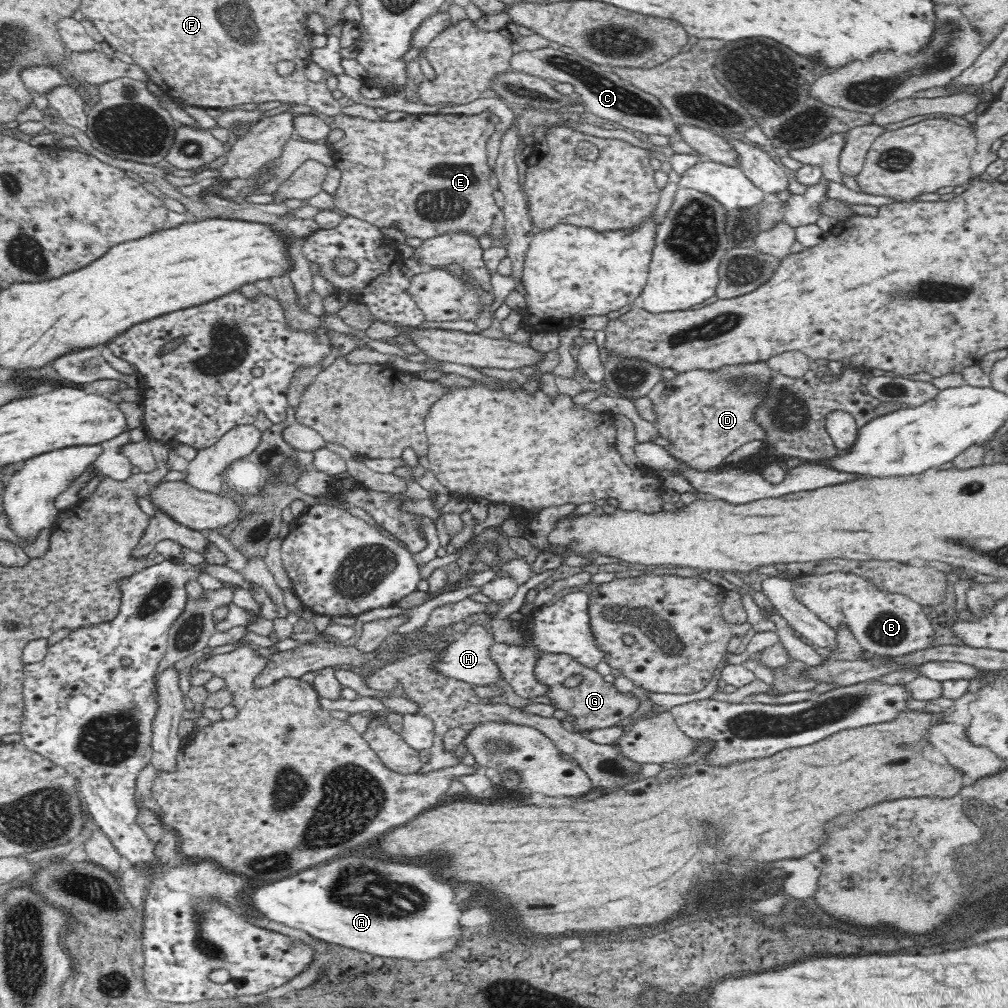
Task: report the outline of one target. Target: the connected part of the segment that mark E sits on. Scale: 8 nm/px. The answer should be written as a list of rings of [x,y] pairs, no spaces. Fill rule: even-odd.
[[[486,111],[476,115],[452,115],[452,114],[413,114],[407,115],[397,121],[370,121],[362,118],[353,118],[342,115],[335,115],[333,126],[337,126],[344,130],[344,137],[339,142],[332,143],[331,152],[334,152],[334,161],[340,162],[344,160],[346,164],[338,164],[337,168],[341,171],[340,185],[337,187],[336,193],[332,195],[335,207],[343,212],[351,215],[351,218],[357,220],[358,223],[372,224],[378,228],[398,226],[407,237],[421,238],[428,240],[440,234],[456,233],[459,231],[468,231],[474,236],[482,236],[482,234],[491,234],[491,236],[502,236],[505,233],[505,219],[501,208],[494,201],[494,189],[490,184],[491,168],[488,165],[488,154],[486,150],[486,142],[492,134],[494,134],[495,124],[488,121],[491,113]]]

